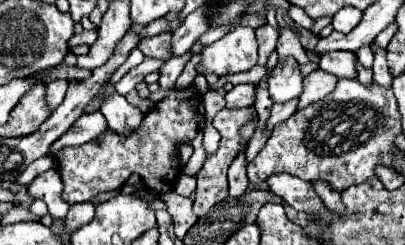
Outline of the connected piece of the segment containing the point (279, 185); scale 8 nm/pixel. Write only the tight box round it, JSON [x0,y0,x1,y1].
[267,174,323,212]

